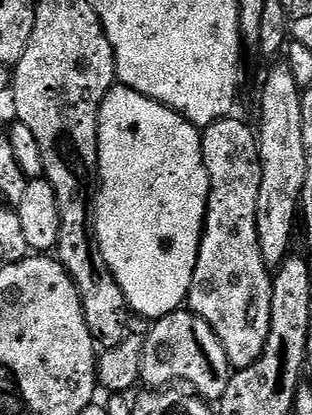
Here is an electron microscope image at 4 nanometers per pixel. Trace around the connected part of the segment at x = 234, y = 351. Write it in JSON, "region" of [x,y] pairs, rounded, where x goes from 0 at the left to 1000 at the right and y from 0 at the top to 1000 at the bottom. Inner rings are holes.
{"region":[[[747,277],[718,282],[712,292],[692,292],[689,296],[654,304],[651,318],[644,320],[651,393],[670,414],[670,508],[657,516],[657,552],[644,559],[644,593],[638,595],[638,614],[625,634],[625,663],[612,672],[599,735],[635,764],[663,769],[663,778],[676,778],[689,807],[702,807],[702,817],[715,827],[715,846],[728,846],[728,865],[737,880],[747,882],[750,892],[766,892],[779,884],[804,884],[804,875],[817,875],[817,865],[830,865],[830,855],[843,855],[843,836],[856,827],[856,807],[869,798],[869,778],[875,776],[875,761],[869,759],[875,672],[865,641],[853,639],[843,624],[843,605],[830,590],[830,557],[824,554],[830,441],[837,439],[837,376],[830,373],[830,354],[824,352],[824,325],[814,304],[782,301],[779,294],[756,292],[753,284],[756,280]]]}

